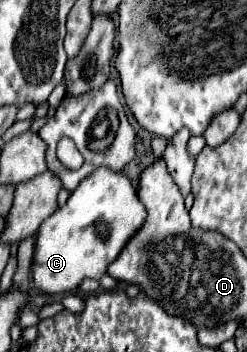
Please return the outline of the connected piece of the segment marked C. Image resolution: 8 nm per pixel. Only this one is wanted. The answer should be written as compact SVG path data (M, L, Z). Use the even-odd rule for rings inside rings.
M109 169L93 171L89 179L75 187L67 203L41 223L31 265L33 285L43 293L55 295L77 291L83 279L101 279L129 237L143 225L145 215L145 207L129 177Z

